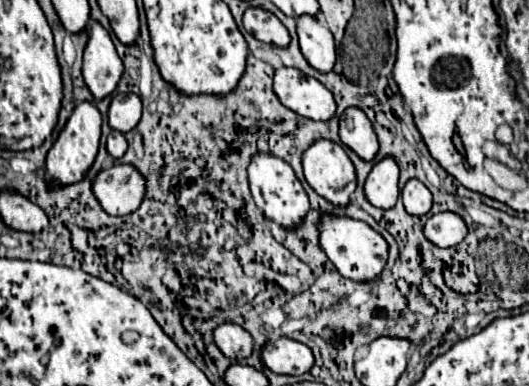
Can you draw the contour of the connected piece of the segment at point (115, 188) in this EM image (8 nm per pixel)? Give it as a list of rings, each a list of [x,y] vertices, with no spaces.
[[[113,165],[95,175],[91,189],[109,215],[129,215],[143,201],[145,179],[133,165]]]

